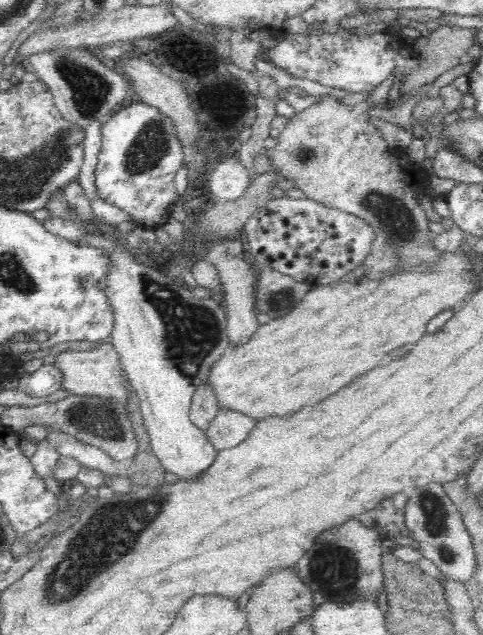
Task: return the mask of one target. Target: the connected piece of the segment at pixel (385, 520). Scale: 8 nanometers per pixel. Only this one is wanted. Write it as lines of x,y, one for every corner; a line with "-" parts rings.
407,492
398,493
358,517
364,525
376,530
382,541
390,540
399,547
412,545
414,538
404,520
406,503

